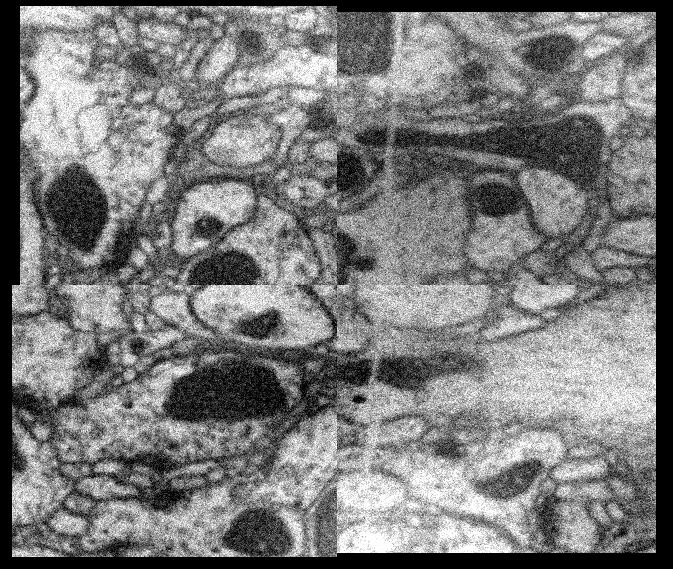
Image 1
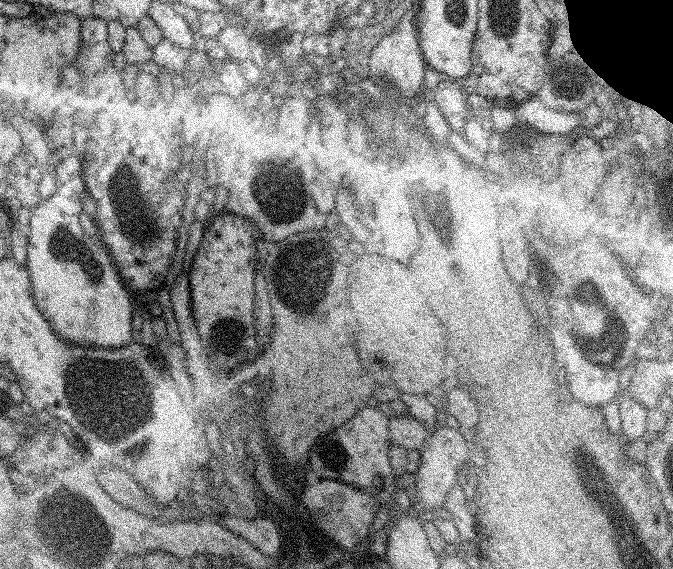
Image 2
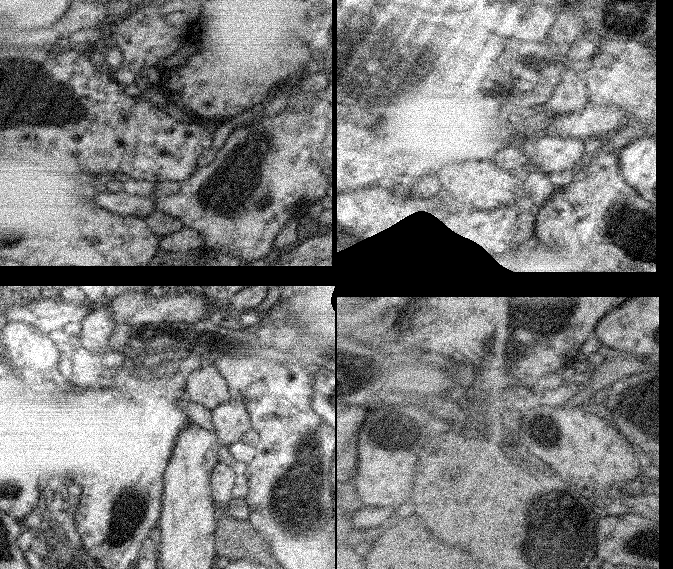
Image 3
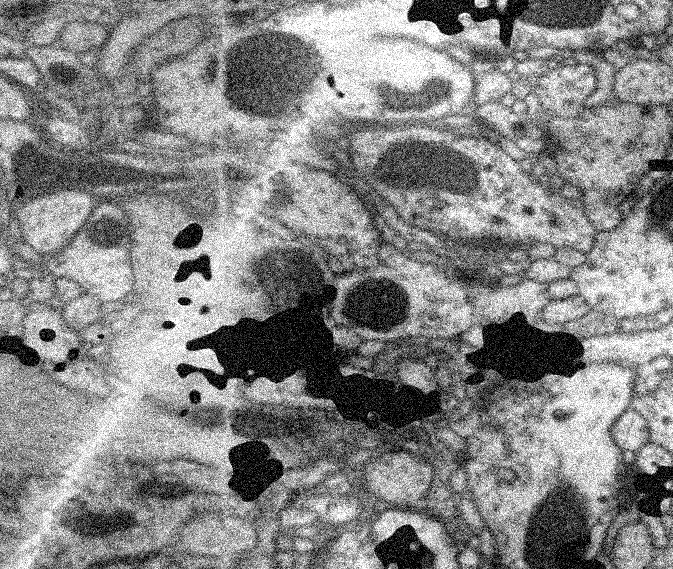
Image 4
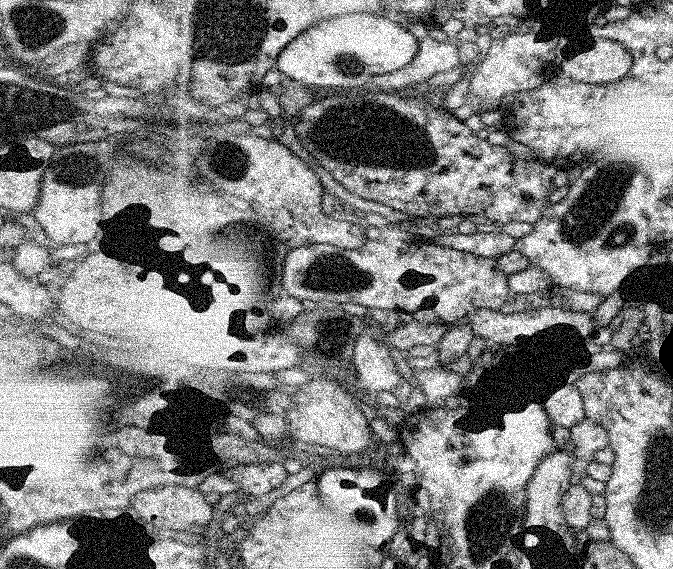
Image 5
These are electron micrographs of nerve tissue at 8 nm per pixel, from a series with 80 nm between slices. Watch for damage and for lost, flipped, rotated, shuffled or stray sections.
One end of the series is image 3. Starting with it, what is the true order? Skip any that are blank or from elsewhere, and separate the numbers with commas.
3, 5, 1, 4, 2

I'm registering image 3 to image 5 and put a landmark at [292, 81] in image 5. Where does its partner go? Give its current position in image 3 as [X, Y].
[607, 350]

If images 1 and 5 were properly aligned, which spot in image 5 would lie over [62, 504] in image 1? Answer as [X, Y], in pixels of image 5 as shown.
[528, 263]

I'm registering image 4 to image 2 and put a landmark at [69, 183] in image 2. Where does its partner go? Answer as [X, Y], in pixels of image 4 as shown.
[485, 124]

